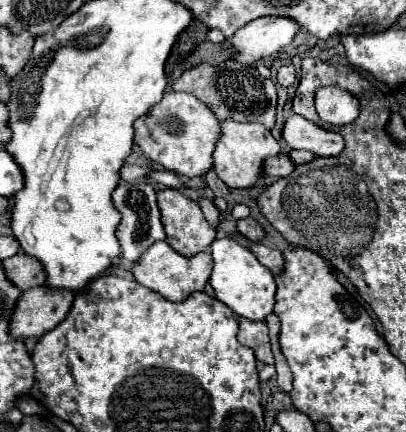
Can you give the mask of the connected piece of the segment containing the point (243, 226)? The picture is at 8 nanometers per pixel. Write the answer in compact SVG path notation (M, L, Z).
M246 217L246 219L240 219L238 221L238 231L250 239L250 241L260 241L264 237L264 229L252 219L252 217Z

